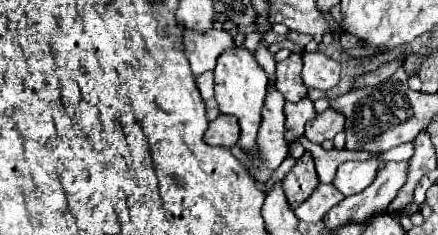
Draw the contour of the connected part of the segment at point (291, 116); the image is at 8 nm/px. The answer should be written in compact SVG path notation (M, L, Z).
M304 98L296 104L286 102L284 114L286 114L286 134L284 134L284 138L286 138L288 144L294 142L296 138L304 136L304 124L316 116L314 104L308 98Z

